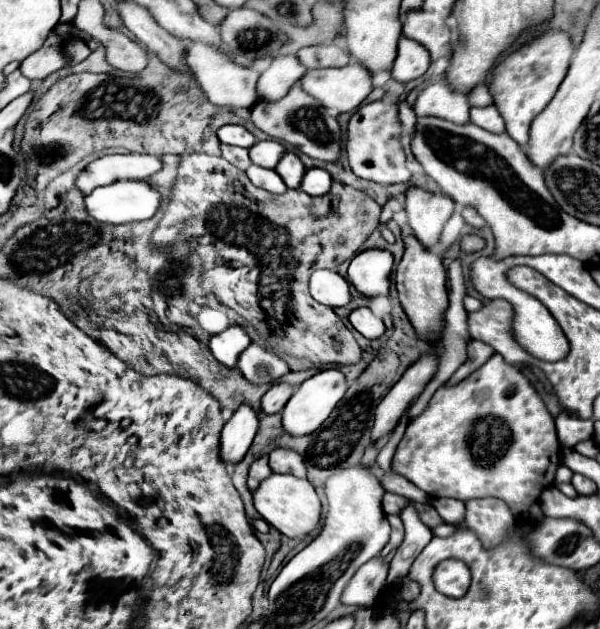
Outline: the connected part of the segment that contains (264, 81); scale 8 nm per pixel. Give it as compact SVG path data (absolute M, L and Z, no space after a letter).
M279 55L271 61L271 65L259 75L257 93L265 99L281 99L287 95L287 87L299 81L299 75L307 71L295 55Z

